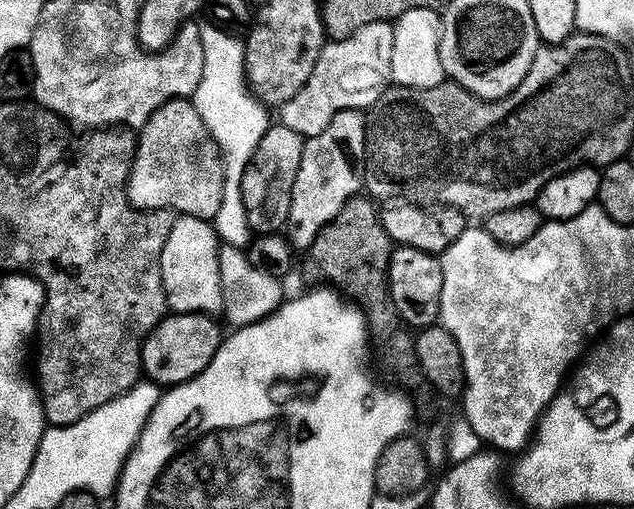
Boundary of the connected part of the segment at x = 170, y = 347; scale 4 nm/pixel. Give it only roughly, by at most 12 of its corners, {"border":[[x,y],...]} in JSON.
{"border":[[170,312],[141,344],[142,374],[182,385],[211,363],[222,322]]}

